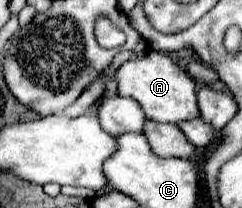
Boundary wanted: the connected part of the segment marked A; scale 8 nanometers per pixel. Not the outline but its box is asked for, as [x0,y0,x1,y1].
[116,50,198,124]

